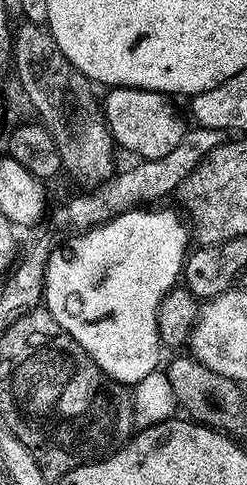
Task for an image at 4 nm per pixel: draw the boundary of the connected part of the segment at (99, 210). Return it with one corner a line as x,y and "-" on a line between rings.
192,127
187,130
178,147
170,154
158,159
137,160
137,165
129,169
121,168
109,181
101,182
94,193
84,193
81,197
72,197
60,206
52,215
52,229
63,235
85,233
97,225
122,215
128,209
135,209
145,203
156,203
159,197
167,193
175,194
180,185
195,169
208,159
208,156
224,144
225,134
218,129

